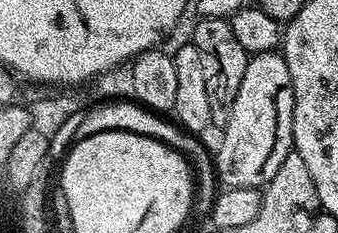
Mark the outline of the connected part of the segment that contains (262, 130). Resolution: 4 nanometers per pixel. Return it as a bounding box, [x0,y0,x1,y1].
[214,50,293,189]

